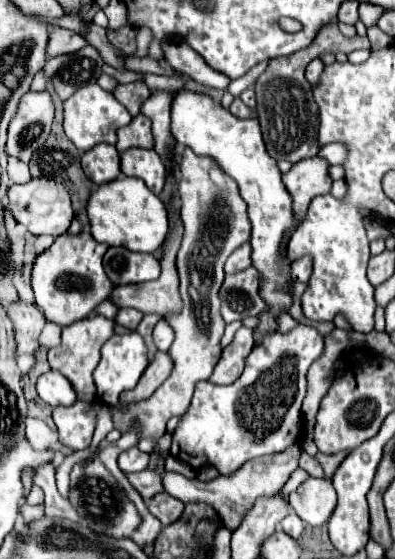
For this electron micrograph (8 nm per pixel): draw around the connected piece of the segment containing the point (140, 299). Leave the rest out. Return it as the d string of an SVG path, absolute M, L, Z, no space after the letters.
M173 201L167 205L167 211L169 211L169 219L173 217L175 219L175 227L169 231L167 235L167 245L163 245L163 273L159 279L155 281L149 281L149 283L137 283L137 285L119 285L113 289L113 297L111 301L117 305L117 307L133 307L141 313L155 313L155 315L161 315L161 317L167 317L171 313L179 313L181 311L181 295L179 295L179 275L177 275L177 267L175 267L175 257L177 257L177 251L179 251L179 245L181 245L181 235L183 235L183 223L177 221L179 217L179 205Z

